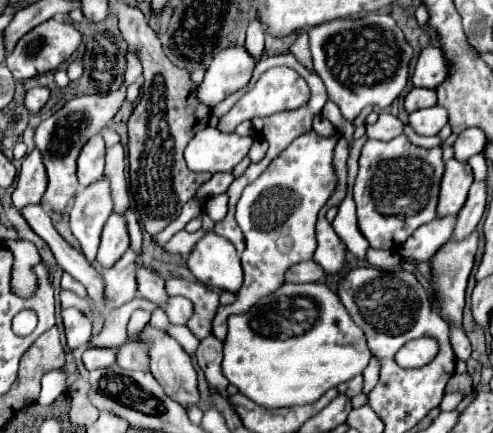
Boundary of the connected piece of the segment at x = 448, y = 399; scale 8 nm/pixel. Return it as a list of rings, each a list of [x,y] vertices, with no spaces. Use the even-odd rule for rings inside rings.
[[[445,394],[443,396],[443,400],[441,400],[441,404],[439,404],[439,410],[441,412],[447,412],[447,410],[455,410],[457,408],[457,404],[463,400],[463,396],[461,394]]]

